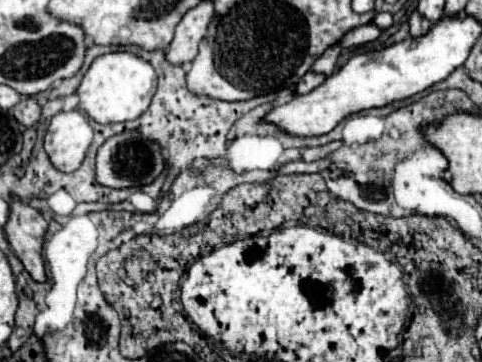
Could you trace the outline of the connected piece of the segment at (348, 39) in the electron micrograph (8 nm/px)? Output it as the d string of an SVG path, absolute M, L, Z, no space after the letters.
M374 23L362 25L362 27L352 29L350 33L346 33L346 37L342 37L342 41L340 41L340 47L354 47L354 45L362 45L362 43L374 41L374 39L380 37L380 33L382 31Z

